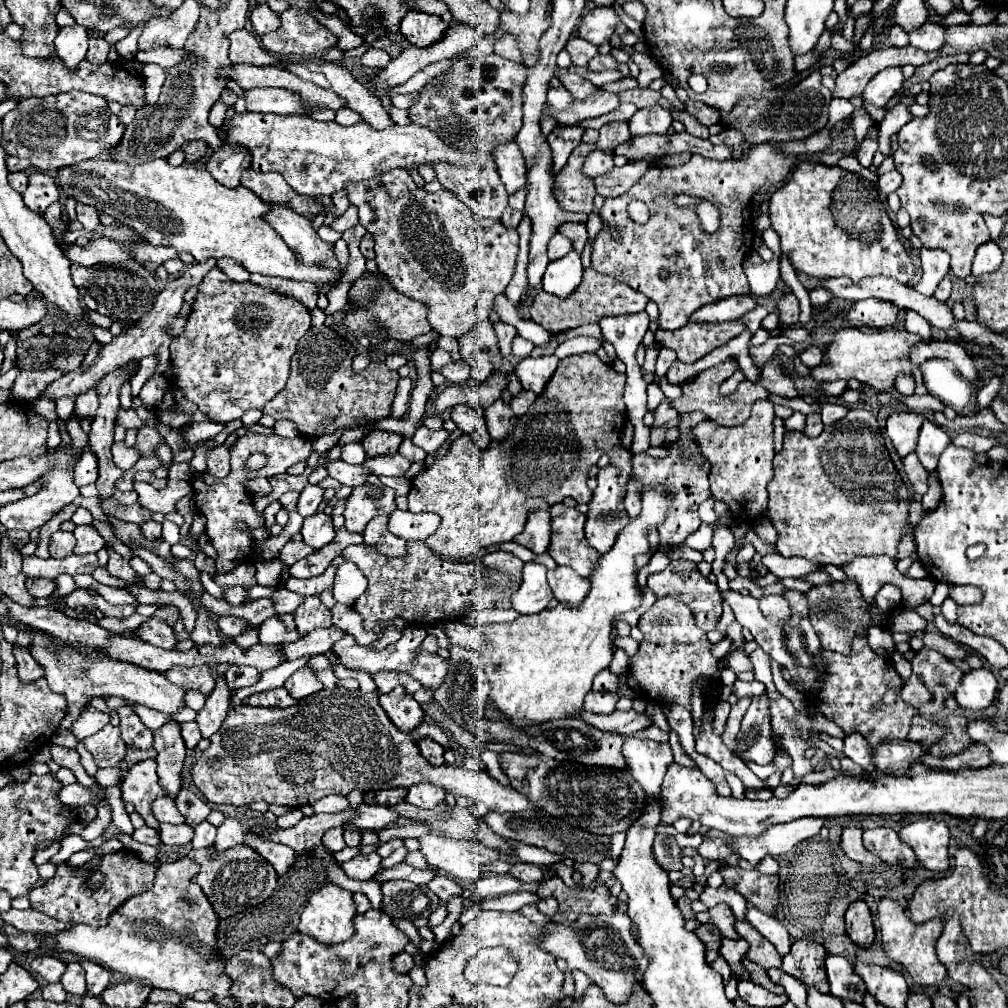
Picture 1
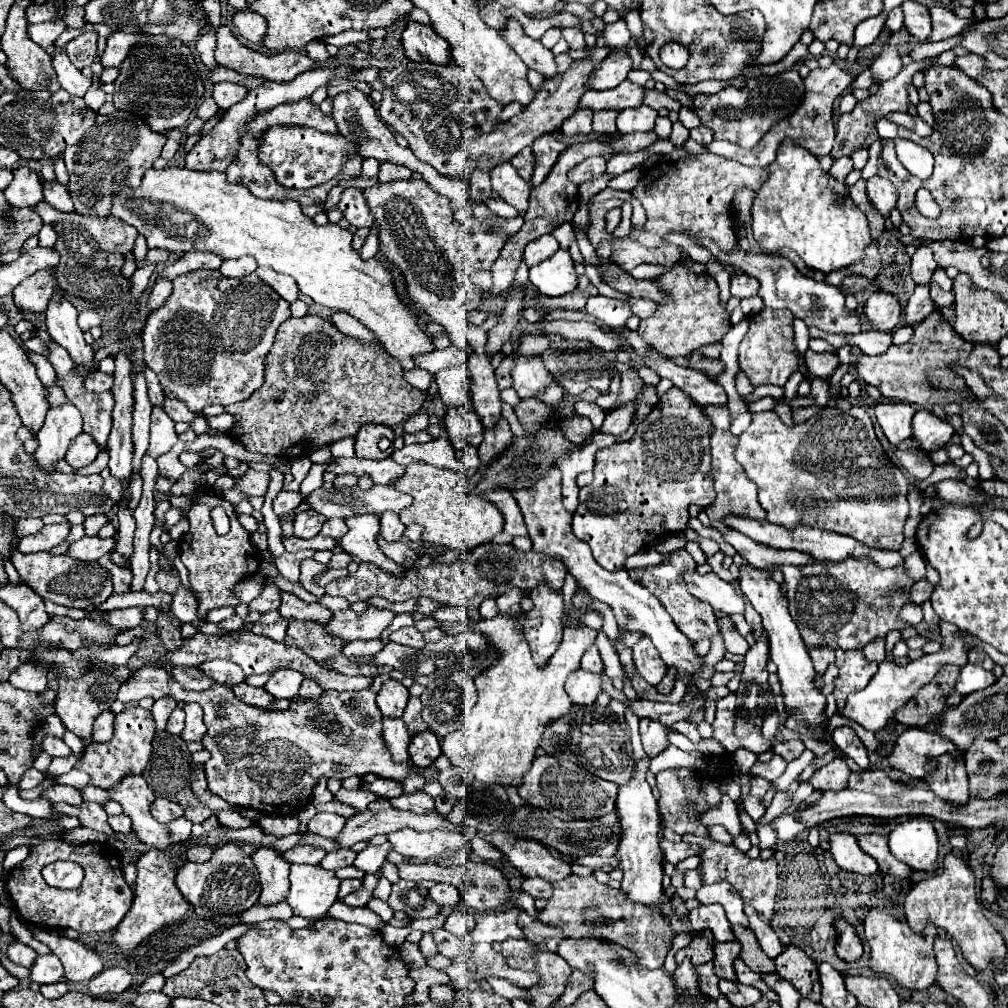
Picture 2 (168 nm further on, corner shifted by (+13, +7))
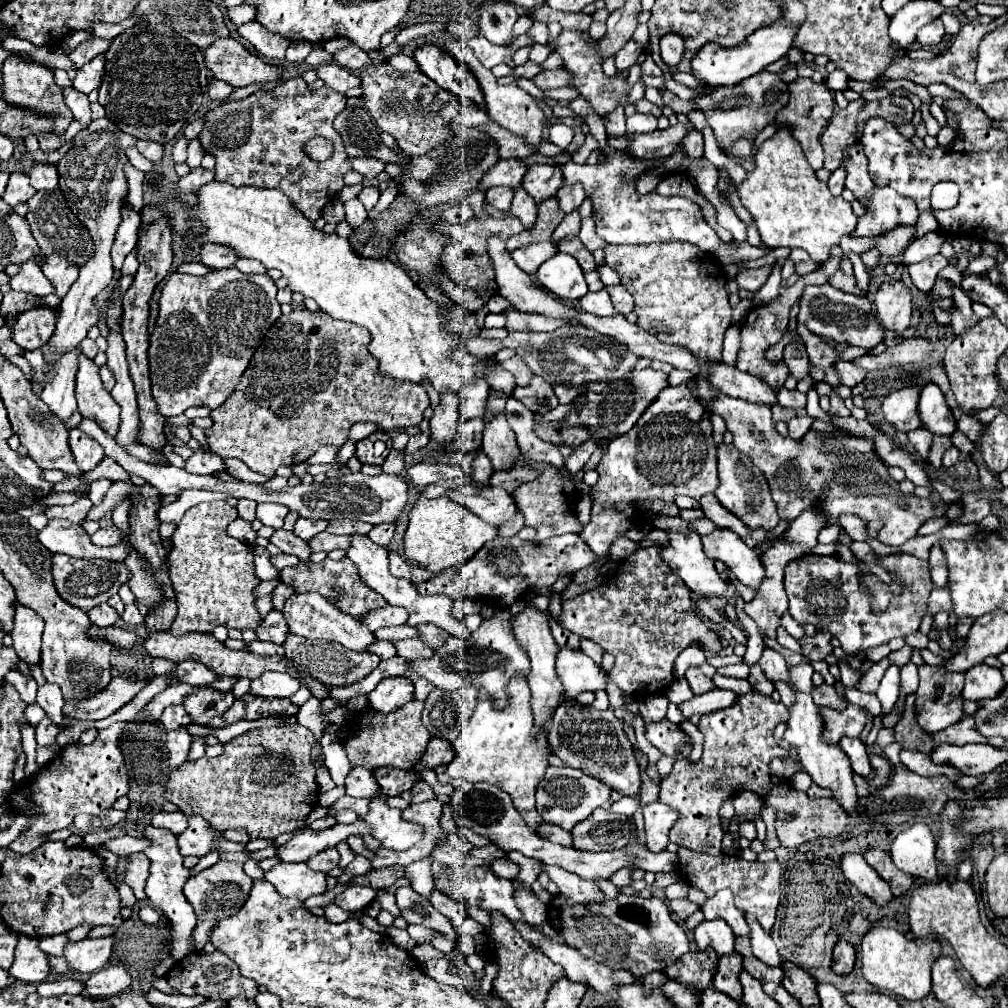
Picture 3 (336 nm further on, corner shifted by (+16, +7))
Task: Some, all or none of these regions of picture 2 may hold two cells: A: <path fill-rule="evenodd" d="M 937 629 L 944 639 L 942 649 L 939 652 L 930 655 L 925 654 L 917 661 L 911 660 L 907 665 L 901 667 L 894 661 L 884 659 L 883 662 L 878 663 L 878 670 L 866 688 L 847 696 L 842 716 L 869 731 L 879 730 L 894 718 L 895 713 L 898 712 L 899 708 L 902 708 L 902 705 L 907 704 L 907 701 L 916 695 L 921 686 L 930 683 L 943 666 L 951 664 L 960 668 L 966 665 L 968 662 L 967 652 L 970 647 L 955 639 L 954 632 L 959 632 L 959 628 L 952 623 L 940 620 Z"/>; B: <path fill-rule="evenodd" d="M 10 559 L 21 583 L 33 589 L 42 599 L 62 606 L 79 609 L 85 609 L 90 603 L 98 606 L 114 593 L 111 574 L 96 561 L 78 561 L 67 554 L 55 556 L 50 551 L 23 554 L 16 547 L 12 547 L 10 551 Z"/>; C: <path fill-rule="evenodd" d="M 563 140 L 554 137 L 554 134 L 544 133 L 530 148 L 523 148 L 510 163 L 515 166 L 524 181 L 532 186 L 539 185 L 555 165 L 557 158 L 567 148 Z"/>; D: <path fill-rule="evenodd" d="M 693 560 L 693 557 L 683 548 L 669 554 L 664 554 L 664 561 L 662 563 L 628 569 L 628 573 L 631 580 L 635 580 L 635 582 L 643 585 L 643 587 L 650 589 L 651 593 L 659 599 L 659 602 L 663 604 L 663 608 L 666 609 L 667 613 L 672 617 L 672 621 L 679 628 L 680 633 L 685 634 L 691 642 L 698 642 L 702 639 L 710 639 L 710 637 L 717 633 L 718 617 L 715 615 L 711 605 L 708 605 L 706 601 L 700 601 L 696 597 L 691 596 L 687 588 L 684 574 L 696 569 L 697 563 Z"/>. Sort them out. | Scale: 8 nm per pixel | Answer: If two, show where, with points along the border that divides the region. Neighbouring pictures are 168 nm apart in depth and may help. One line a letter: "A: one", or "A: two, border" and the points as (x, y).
A: one
B: one
C: two, border (531, 147), (534, 155), (534, 167), (531, 170), (530, 181)
D: one

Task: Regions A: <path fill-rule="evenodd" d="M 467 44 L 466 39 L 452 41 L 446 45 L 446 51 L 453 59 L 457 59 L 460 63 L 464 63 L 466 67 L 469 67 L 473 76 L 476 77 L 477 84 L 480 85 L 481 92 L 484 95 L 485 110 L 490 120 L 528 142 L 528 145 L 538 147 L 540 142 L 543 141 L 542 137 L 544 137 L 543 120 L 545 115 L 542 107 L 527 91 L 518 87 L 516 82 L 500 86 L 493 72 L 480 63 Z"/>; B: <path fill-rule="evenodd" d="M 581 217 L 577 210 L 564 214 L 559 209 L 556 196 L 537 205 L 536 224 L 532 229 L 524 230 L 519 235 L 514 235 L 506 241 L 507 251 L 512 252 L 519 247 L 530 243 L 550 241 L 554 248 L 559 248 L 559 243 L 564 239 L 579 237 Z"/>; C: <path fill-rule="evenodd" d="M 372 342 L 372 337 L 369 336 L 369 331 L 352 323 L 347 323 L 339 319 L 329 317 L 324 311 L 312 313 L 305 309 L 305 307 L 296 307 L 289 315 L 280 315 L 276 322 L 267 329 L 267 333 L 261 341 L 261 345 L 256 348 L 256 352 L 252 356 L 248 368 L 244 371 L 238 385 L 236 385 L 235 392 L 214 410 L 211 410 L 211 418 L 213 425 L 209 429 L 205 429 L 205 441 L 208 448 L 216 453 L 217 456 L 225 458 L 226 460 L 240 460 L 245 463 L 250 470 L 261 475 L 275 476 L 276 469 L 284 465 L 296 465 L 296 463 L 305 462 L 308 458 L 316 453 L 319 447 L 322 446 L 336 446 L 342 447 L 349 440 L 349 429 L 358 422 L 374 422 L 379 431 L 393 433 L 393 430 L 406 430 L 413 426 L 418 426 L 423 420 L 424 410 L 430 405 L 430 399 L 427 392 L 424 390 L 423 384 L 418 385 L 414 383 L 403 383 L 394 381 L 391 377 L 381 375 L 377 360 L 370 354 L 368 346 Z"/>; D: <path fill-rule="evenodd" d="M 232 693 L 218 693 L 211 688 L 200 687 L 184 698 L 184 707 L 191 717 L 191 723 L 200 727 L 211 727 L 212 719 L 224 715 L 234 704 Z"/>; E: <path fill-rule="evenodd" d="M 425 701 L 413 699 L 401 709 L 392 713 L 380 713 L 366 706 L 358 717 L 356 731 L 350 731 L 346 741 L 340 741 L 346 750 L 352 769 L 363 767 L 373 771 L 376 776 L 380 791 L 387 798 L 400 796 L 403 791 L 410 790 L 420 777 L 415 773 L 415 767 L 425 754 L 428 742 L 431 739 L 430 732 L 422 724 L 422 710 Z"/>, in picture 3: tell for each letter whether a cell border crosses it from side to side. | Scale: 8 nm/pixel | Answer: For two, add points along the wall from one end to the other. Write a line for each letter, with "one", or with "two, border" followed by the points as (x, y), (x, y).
A: one
B: two, border (565, 214), (551, 233), (550, 240)
C: one
D: one
E: two, border (413, 769), (379, 766), (373, 772)

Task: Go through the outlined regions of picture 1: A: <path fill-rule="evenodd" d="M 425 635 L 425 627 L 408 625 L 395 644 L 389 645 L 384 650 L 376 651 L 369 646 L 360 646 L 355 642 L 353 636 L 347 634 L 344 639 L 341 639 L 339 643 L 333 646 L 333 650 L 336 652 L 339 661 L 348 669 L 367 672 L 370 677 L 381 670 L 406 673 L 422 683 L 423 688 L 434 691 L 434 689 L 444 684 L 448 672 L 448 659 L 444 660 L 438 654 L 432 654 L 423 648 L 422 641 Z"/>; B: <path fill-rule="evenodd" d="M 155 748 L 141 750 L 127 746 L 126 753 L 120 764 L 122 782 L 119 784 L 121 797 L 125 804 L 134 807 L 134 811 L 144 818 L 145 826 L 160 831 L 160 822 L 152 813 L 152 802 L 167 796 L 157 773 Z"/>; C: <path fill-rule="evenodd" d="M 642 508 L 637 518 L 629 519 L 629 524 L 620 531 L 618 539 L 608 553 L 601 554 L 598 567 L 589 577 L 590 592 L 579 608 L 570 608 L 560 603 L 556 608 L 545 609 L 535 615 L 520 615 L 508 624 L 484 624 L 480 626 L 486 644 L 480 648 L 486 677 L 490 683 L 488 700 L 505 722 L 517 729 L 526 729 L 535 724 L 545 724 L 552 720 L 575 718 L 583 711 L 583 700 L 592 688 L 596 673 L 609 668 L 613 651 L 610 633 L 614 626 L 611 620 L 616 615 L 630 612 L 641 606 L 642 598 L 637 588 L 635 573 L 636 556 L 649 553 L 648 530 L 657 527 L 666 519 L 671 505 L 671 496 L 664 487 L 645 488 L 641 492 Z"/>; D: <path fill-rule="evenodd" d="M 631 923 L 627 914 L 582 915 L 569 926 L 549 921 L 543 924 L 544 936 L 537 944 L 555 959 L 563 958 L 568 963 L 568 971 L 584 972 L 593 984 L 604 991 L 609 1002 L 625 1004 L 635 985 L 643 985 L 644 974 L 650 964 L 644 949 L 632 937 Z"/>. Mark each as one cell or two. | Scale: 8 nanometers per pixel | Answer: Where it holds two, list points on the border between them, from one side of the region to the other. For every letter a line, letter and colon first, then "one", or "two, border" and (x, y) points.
A: one
B: two, border (154, 759), (144, 759), (137, 763), (123, 779)
C: one
D: one

